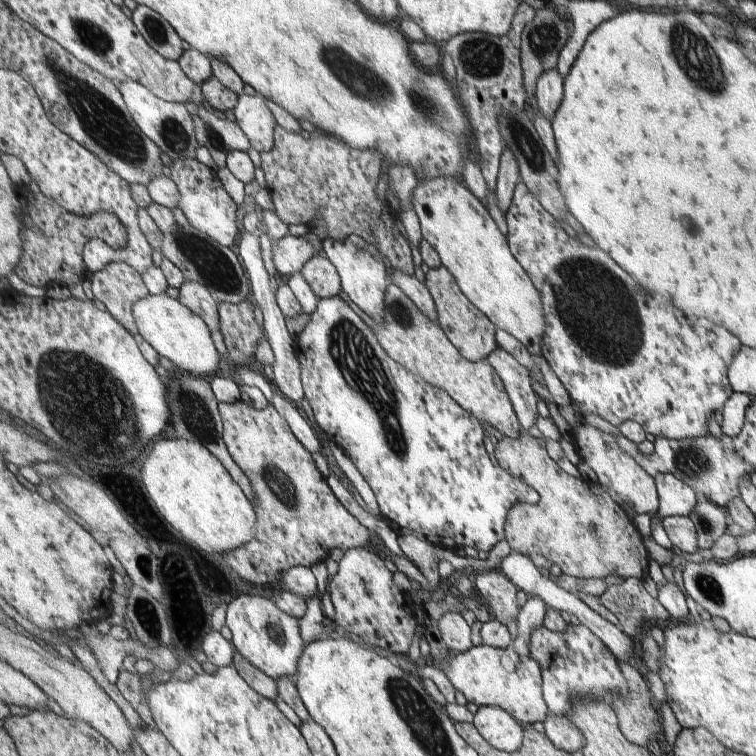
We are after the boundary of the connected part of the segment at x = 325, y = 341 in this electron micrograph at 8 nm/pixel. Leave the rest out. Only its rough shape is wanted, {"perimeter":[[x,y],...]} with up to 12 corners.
{"perimeter":[[338,295],[295,337],[314,420],[397,533],[489,552],[540,494]]}

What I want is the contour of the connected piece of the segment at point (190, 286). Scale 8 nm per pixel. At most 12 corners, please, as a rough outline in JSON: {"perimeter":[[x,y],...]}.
{"perimeter":[[186,281],[178,299],[207,322],[220,354],[229,358],[218,302],[201,282]]}

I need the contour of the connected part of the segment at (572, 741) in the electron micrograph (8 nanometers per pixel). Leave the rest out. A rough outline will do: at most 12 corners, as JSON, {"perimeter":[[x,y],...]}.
{"perimeter":[[552,714],[544,728],[554,745],[568,753],[587,738],[568,716]]}

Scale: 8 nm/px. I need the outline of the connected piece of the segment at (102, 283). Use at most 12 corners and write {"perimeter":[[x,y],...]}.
{"perimeter":[[111,262],[92,273],[93,297],[139,335],[133,306],[150,293],[141,272]]}

